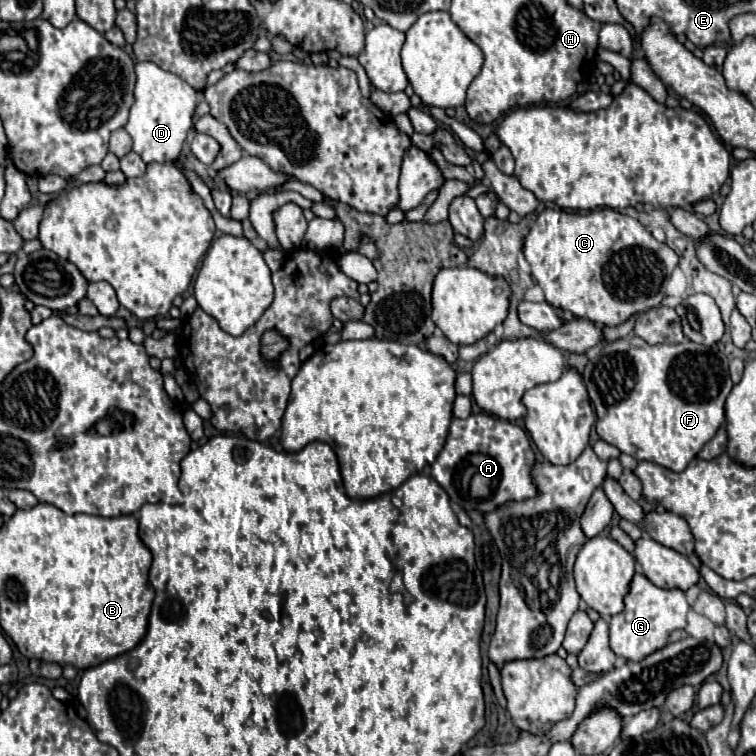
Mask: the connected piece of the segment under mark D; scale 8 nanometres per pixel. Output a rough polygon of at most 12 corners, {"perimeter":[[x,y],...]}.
{"perimeter":[[136,63],[124,129],[144,163],[172,163],[192,129],[196,89]]}

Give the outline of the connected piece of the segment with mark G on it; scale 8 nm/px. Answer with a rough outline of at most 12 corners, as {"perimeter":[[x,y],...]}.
{"perimeter":[[642,573],[610,617],[610,647],[626,661],[662,649],[690,605]]}

